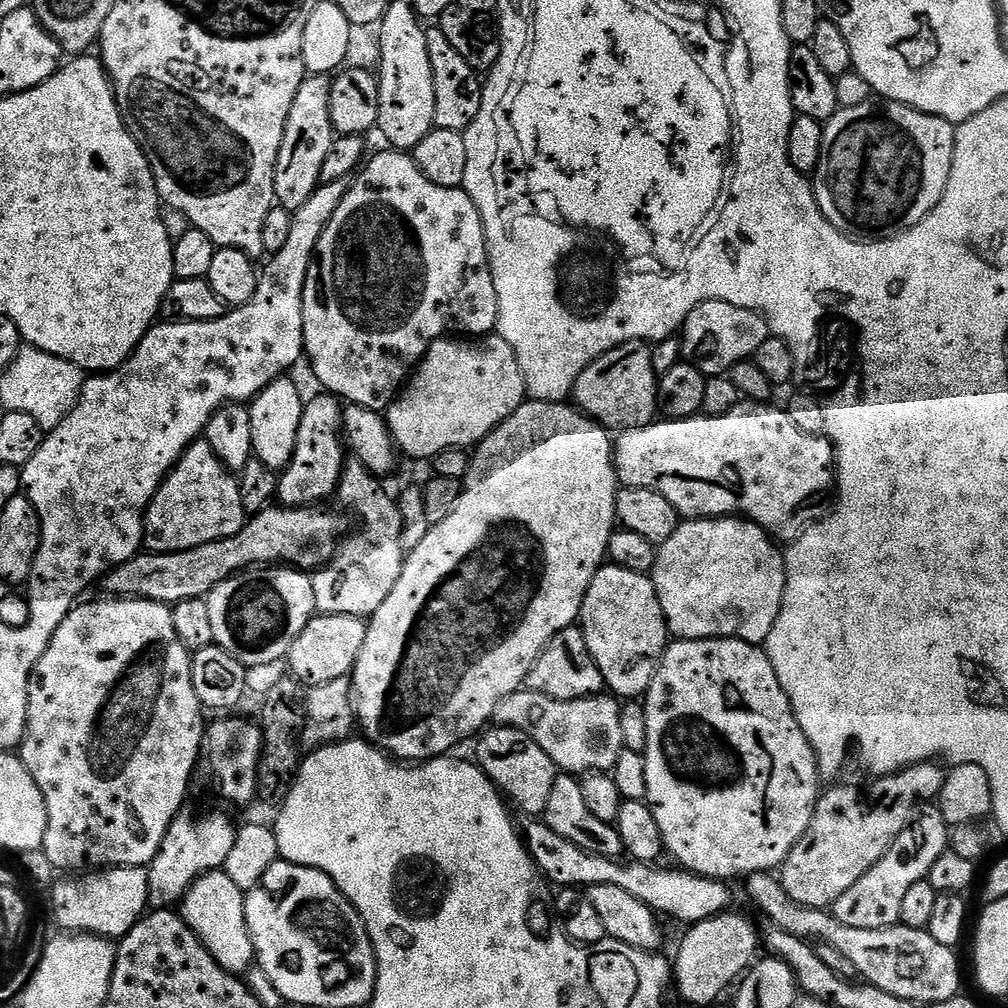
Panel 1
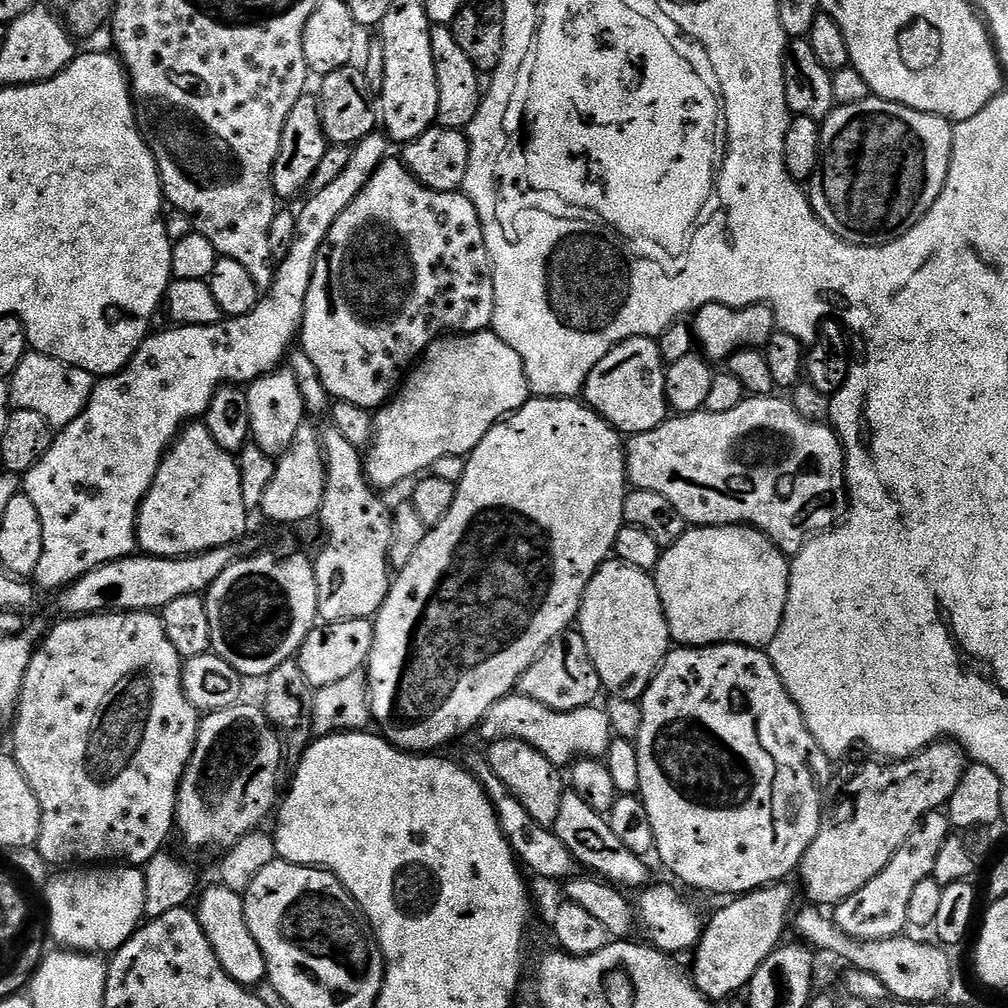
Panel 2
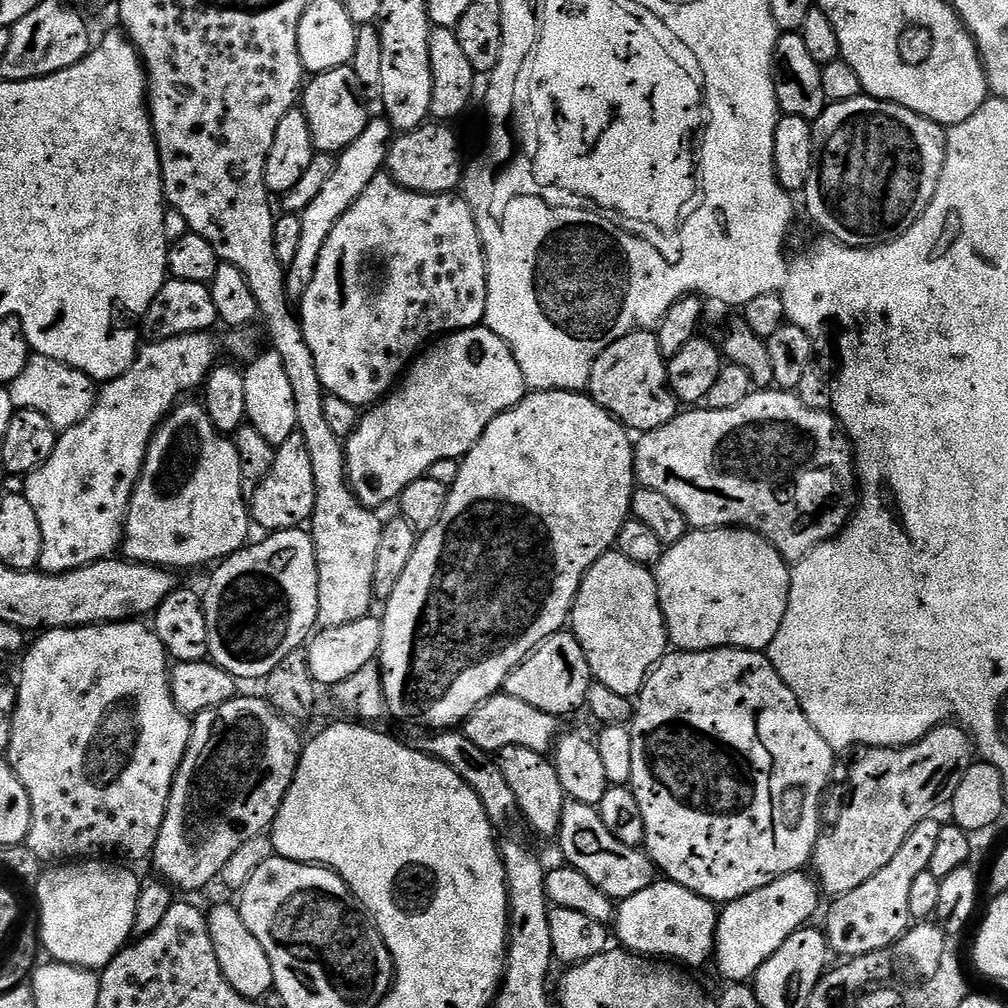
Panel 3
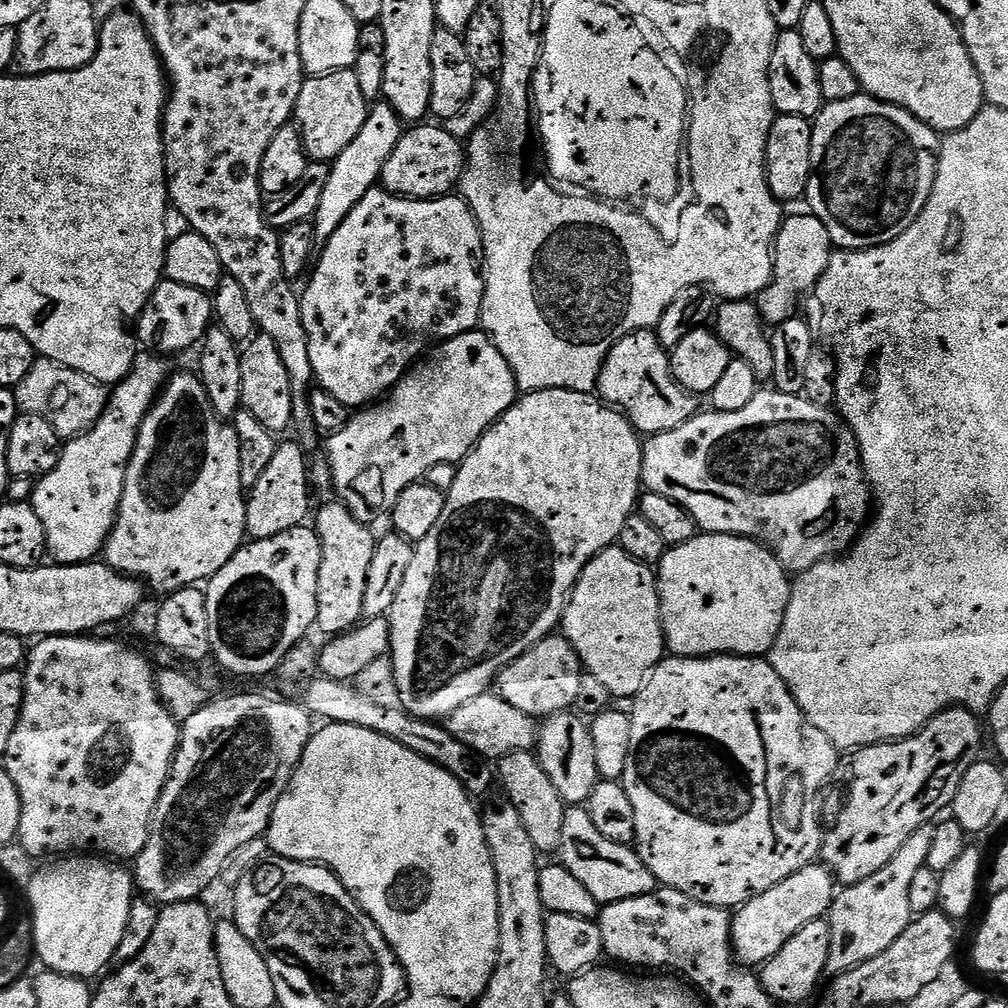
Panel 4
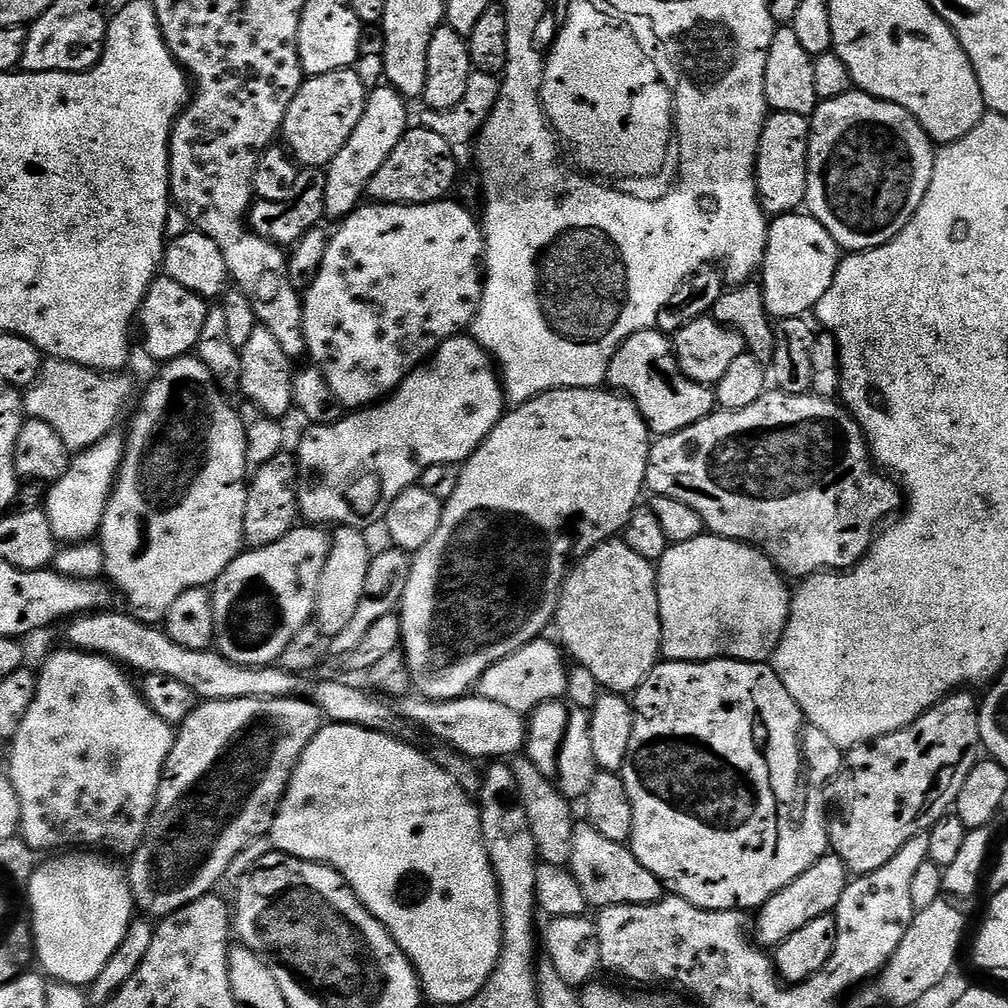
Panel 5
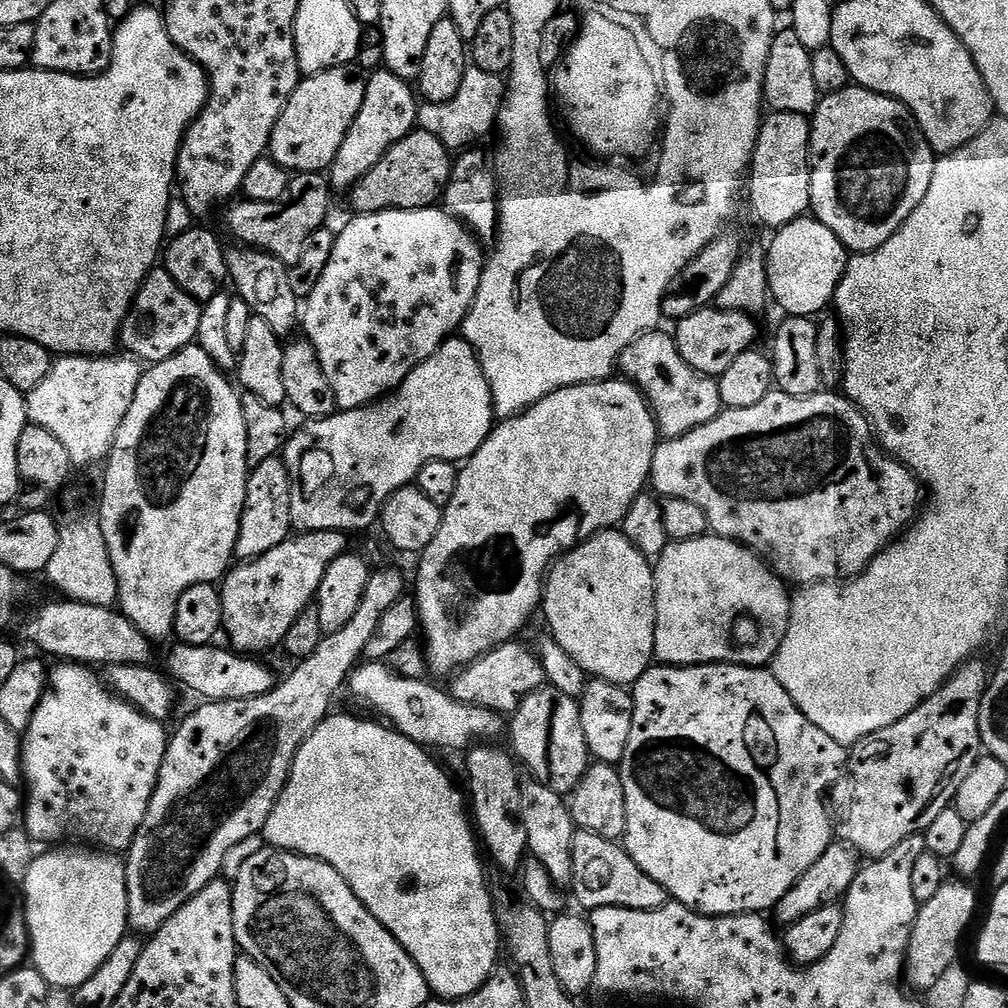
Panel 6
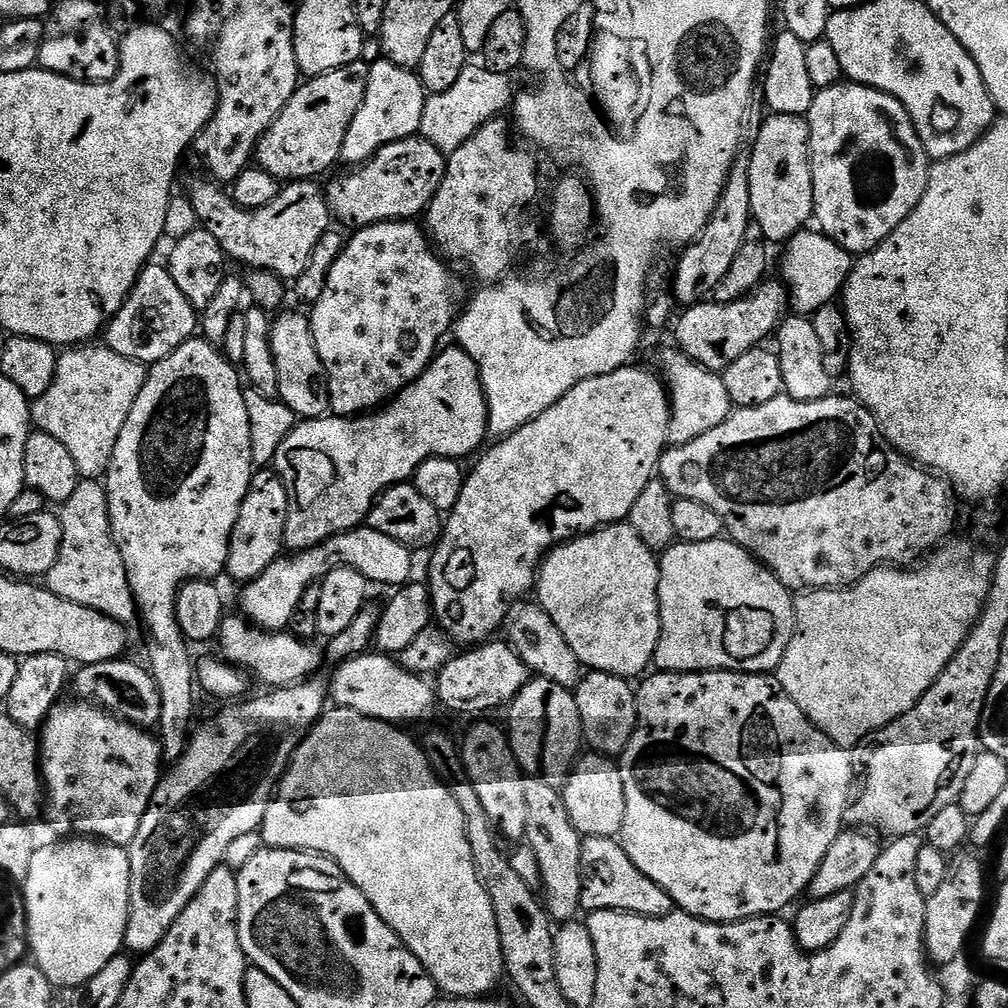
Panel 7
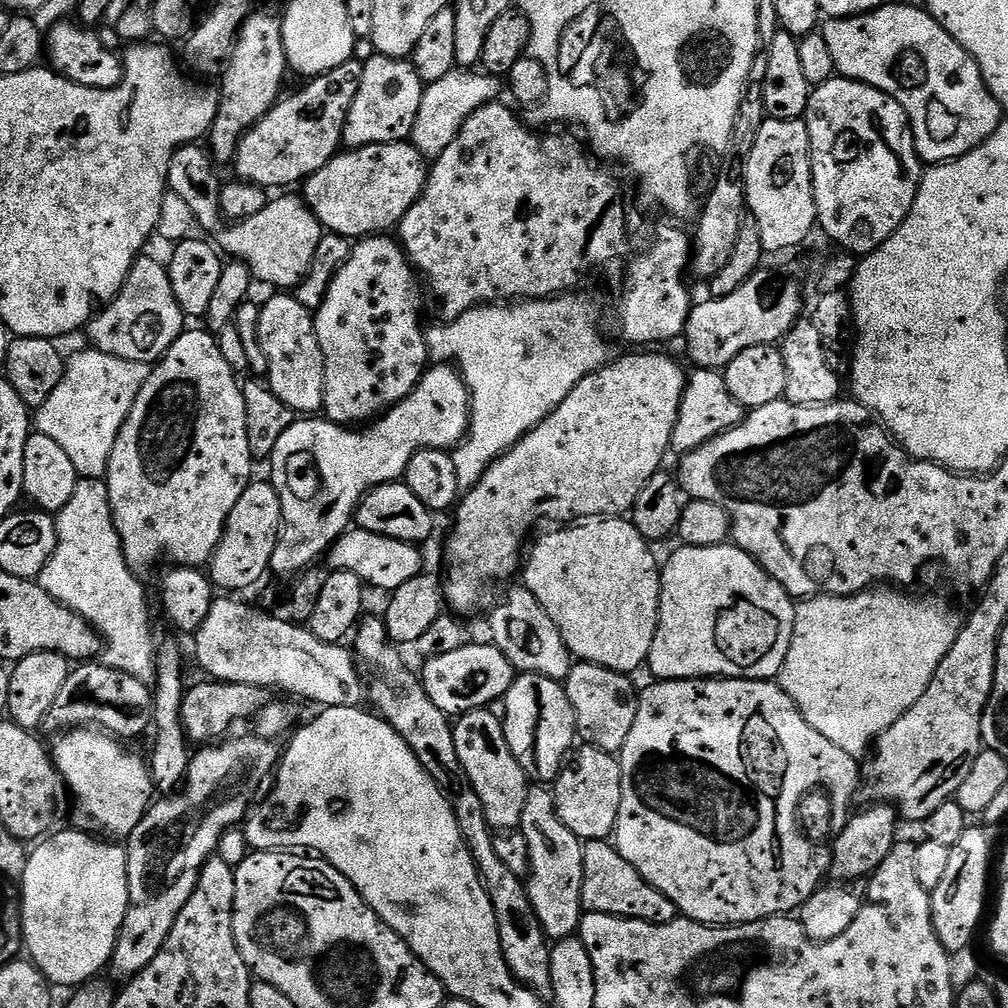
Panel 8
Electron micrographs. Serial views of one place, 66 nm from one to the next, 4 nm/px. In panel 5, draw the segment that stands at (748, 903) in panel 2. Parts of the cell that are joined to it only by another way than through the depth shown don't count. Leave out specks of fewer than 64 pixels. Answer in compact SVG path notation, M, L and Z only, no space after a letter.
M829 854L822 857L817 864L810 866L810 870L806 870L806 874L794 878L790 886L774 894L774 898L770 898L758 909L754 916L755 939L765 949L772 950L782 942L786 942L786 938L790 938L794 930L802 930L806 922L814 922L814 918L833 915L838 902L842 902L842 894L849 879L848 867L837 856Z

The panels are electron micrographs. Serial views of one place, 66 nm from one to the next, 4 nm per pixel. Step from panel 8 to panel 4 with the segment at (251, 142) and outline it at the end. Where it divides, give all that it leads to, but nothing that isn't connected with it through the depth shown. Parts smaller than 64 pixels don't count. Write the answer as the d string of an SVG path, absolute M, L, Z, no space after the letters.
M343 68L337 72L331 72L325 76L308 76L302 86L302 94L298 94L295 123L298 125L304 137L304 150L308 154L309 161L331 162L358 138L358 130L366 126L366 118L370 111L370 101L362 94L361 84L358 82L358 74L351 68Z

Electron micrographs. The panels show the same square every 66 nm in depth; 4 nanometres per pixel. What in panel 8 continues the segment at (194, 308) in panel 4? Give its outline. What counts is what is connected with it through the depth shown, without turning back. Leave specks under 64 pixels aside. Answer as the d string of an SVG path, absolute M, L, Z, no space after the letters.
M141 254L134 262L122 290L103 310L97 311L86 325L88 340L93 349L130 362L142 362L149 366L159 362L170 346L186 331L186 317L174 298L174 286L170 286L170 274L149 254Z

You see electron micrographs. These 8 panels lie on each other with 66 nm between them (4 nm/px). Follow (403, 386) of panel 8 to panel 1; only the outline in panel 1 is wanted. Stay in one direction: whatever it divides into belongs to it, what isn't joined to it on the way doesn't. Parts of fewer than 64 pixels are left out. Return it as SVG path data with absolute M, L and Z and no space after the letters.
M387 151L378 153L373 160L371 157L351 181L348 193L342 198L338 210L334 210L334 218L330 218L318 242L314 257L316 269L314 274L308 275L304 287L304 351L306 360L312 363L312 372L316 375L317 382L324 387L321 389L325 393L339 396L341 401L348 404L357 404L378 413L383 413L392 405L402 385L427 356L428 345L432 341L449 334L467 334L472 338L483 338L496 332L496 322L500 319L498 294L492 277L492 266L488 262L488 243L484 237L484 223L478 214L478 206L474 206L472 199L464 193L463 187L434 186L434 182L430 182L430 178L426 178L426 174L418 170L415 160L407 151Z

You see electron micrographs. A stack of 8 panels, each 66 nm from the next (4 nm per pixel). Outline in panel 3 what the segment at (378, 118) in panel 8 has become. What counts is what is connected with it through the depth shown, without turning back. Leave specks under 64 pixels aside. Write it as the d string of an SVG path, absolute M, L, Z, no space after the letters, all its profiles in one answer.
M369 119L366 130L362 130L362 134L358 134L358 138L354 138L354 142L350 142L350 146L346 146L344 151L336 156L334 174L330 174L326 186L322 186L318 198L314 198L314 202L310 202L310 206L306 206L303 212L299 213L302 242L298 242L298 255L294 262L286 268L288 295L293 298L303 296L310 286L314 270L318 266L318 258L322 254L322 246L326 246L326 238L330 238L330 230L334 230L342 214L346 214L346 210L350 210L350 206L354 206L354 202L362 198L362 190L366 190L366 186L370 186L370 182L374 182L374 178L385 171L388 149L392 147L394 139L394 129L387 119L379 119Z

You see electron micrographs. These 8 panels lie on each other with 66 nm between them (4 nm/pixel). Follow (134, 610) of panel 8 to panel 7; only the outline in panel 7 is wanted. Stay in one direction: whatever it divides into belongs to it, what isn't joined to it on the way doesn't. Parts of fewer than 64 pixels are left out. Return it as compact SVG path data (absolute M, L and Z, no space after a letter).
M72 346L61 351L56 357L56 373L54 382L50 382L50 390L38 399L31 401L32 422L39 431L51 434L70 450L74 457L74 466L78 466L81 482L66 498L66 502L59 505L58 515L62 526L62 546L54 566L46 577L46 586L58 598L66 598L70 602L78 602L78 606L90 606L90 610L98 610L119 624L132 626L137 623L138 613L136 599L132 596L130 582L126 578L126 570L122 562L122 554L112 537L110 530L110 506L108 505L108 489L103 483L88 480L88 476L107 477L110 458L114 458L114 446L118 442L118 434L122 434L122 426L126 426L126 418L130 418L130 410L134 410L134 402L138 402L138 394L142 394L142 386L148 377L149 365L122 358L107 346Z

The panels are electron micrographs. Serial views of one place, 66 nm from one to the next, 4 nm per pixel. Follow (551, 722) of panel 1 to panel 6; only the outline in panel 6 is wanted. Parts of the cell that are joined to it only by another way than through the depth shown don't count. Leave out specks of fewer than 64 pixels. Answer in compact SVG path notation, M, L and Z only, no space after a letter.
M364 662L349 676L346 688L347 691L352 691L366 707L373 708L377 712L377 714L375 713L377 717L385 716L385 718L380 718L387 721L391 727L403 736L410 738L415 744L419 744L425 749L461 748L461 750L467 750L477 742L492 742L497 739L495 736L500 732L501 713L458 702L445 689L443 692L442 689L435 688L434 685L428 683L427 679L415 680L414 678L400 676L384 662Z

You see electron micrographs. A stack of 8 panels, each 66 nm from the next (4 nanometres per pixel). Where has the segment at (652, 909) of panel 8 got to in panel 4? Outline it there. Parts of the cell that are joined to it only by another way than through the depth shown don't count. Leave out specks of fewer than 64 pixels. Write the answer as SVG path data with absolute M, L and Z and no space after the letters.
M572 806L565 811L558 856L564 868L570 870L570 874L574 874L574 878L578 878L578 882L582 882L582 886L586 886L602 906L650 894L658 887L652 871L641 862L639 851L626 844L610 842L606 834L598 831L594 818L590 818L584 806Z

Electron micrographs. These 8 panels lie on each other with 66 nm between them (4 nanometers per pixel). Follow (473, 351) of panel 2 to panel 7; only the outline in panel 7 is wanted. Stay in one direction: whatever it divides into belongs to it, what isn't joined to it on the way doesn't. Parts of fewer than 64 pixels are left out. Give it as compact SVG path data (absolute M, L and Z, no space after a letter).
M451 346L445 350L437 351L433 356L431 364L421 374L413 384L408 384L400 392L397 392L391 402L385 403L382 410L373 411L371 414L361 414L351 418L329 415L327 418L319 420L305 420L297 423L296 429L288 435L286 442L278 446L278 454L274 461L274 471L282 478L282 482L288 491L288 513L286 514L286 534L284 535L284 546L289 553L305 552L308 548L318 546L326 542L331 536L337 536L343 532L349 532L352 528L361 527L367 521L370 510L376 505L376 500L387 488L392 488L396 484L411 481L415 477L418 466L435 456L450 456L453 458L465 458L480 443L488 431L488 403L484 397L484 387L480 385L480 375L477 366L468 354L463 352L459 346Z

